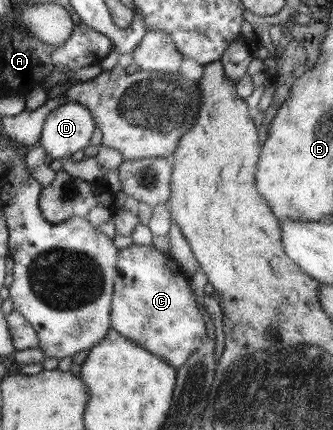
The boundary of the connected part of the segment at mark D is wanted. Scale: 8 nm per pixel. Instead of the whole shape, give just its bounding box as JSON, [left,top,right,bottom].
[39,102,95,161]

